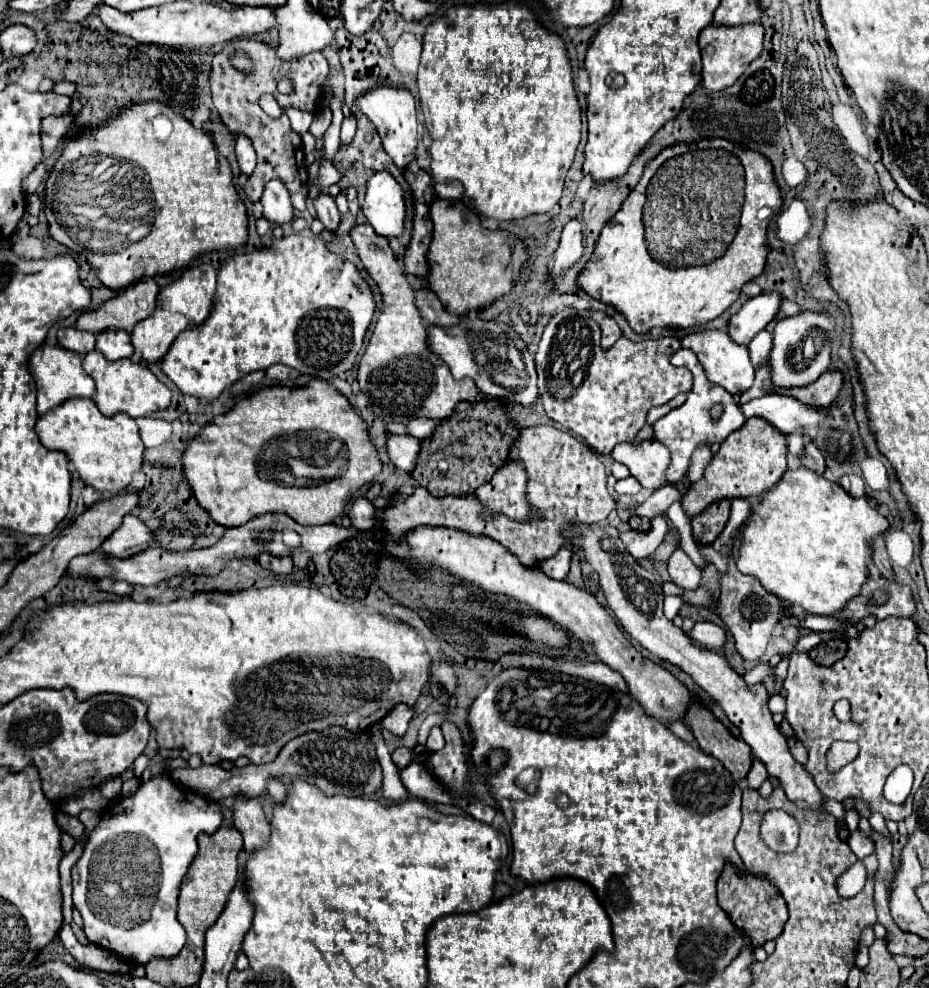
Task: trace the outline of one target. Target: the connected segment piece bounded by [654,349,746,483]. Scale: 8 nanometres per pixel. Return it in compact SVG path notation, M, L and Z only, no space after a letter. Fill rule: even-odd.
M678 349L674 353L674 357L670 359L674 365L684 365L686 369L692 371L694 379L692 379L692 389L688 391L688 399L684 401L684 405L672 409L668 415L664 415L662 419L658 419L654 423L654 439L664 443L668 449L670 449L670 455L672 455L672 463L670 463L670 469L666 471L666 477L670 483L676 483L680 479L686 477L686 471L690 467L690 459L692 459L692 453L702 447L702 445L722 445L726 441L726 437L740 429L744 425L744 417L742 417L742 411L738 409L738 405L732 401L732 395L726 393L726 389L710 383L706 379L706 373L696 357L694 351L690 349ZM714 405L722 405L722 415L718 419L714 419L710 415L710 409Z

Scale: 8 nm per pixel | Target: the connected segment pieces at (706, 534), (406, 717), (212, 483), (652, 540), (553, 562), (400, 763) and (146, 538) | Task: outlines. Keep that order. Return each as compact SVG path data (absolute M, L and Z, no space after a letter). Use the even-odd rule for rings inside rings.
M720 499L708 505L700 515L692 519L692 535L698 543L712 543L724 529L730 517L730 499Z
M400 703L400 705L396 705L396 707L380 721L380 725L382 725L384 729L388 729L390 733L402 737L402 735L406 733L406 729L408 729L408 723L410 723L412 717L414 717L414 707L406 705L406 703Z
M310 381L304 387L268 387L242 399L232 411L202 429L196 441L186 447L182 465L198 503L224 527L244 525L264 513L284 513L302 525L332 523L348 507L348 495L372 483L382 471L382 461L370 439L366 421L338 389L324 381ZM298 431L308 431L300 433L306 435L302 441L316 441L326 451L326 459L342 461L334 465L338 477L312 487L288 487L280 481L260 477L258 455L264 445L274 437Z
M660 513L650 519L648 531L630 529L628 533L622 533L620 539L626 545L626 549L634 555L634 559L640 559L640 557L650 557L654 553L654 549L664 541L666 533L668 533L666 513Z
M562 547L552 559L546 559L542 561L540 569L552 577L552 579L566 579L568 577L568 571L570 571L570 561L572 561L572 549L568 547Z
M398 748L392 753L392 760L398 769L403 769L412 762L413 750L408 748Z
M130 513L122 519L122 525L102 543L102 549L112 557L124 559L150 545L154 545L152 531L134 513Z

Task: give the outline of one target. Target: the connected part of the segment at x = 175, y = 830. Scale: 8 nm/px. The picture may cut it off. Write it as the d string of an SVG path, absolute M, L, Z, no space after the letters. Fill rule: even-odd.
M158 773L130 797L118 797L102 811L100 825L90 833L86 849L72 867L74 905L84 919L90 943L146 965L154 957L174 957L186 943L186 931L176 919L180 883L198 853L198 833L214 833L222 825L218 803L178 787L166 773Z

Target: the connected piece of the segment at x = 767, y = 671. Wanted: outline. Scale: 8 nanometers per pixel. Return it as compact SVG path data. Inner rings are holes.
M760 661L754 669L746 671L744 675L744 681L748 685L758 685L762 683L768 691L768 695L774 695L774 689L776 689L776 671L774 667L768 663L768 661Z

